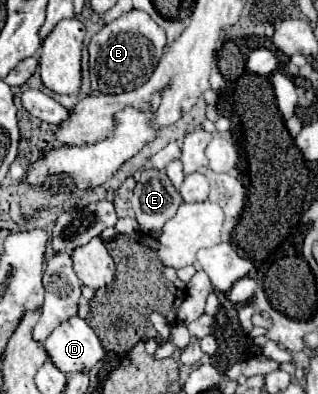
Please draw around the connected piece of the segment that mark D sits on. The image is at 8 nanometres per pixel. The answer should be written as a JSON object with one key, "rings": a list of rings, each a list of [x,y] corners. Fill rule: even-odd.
{"rings":[[[77,315],[55,327],[43,347],[53,365],[63,373],[87,371],[105,355],[95,331]]]}

